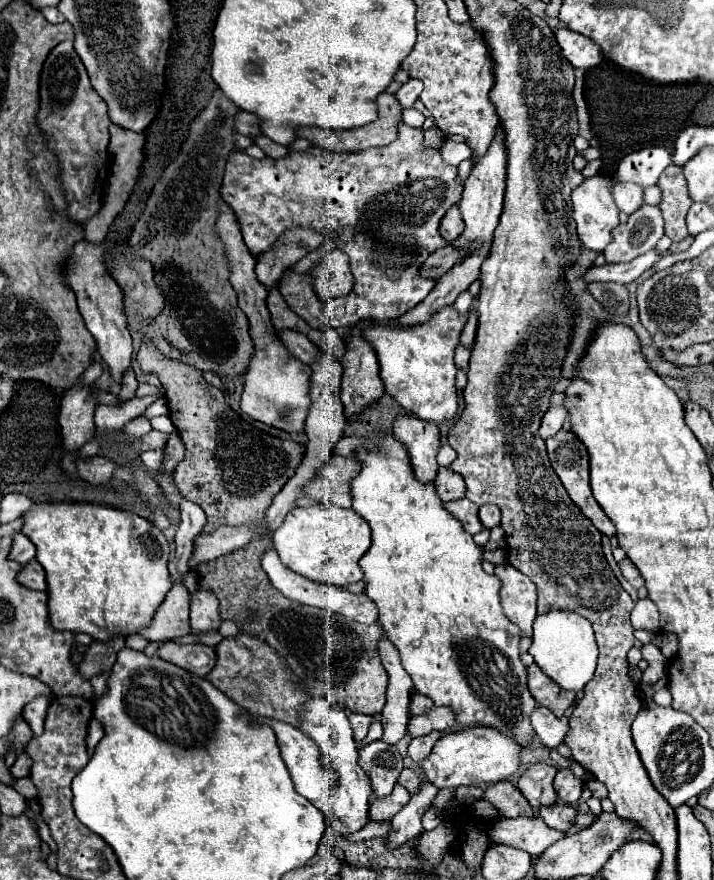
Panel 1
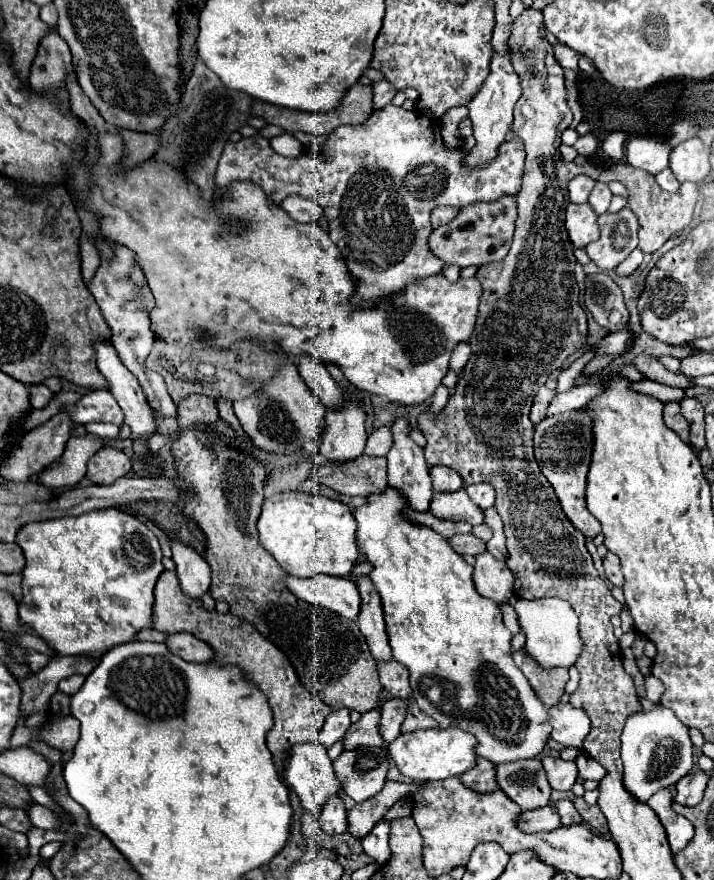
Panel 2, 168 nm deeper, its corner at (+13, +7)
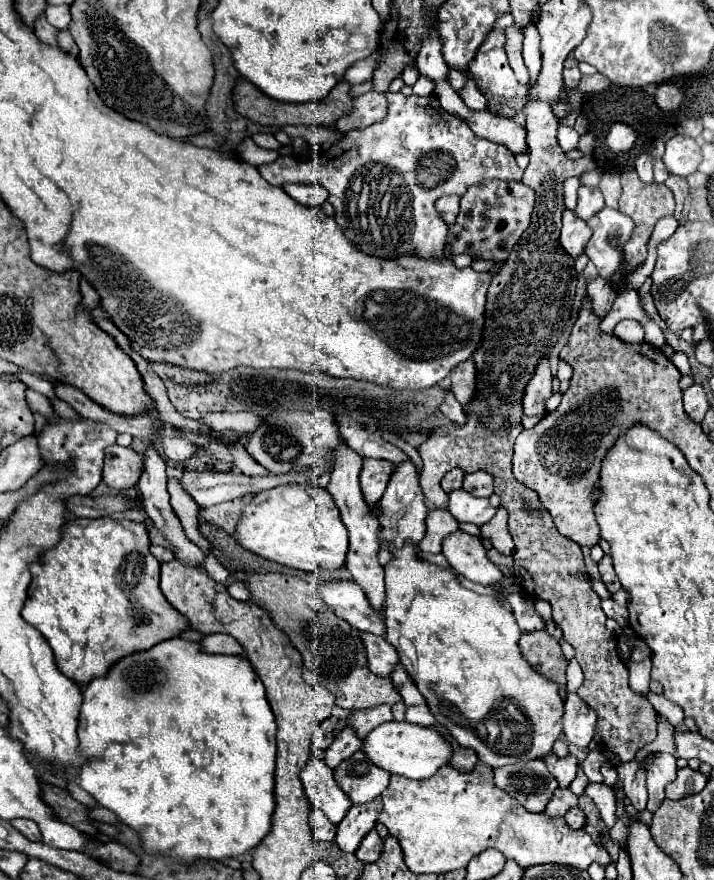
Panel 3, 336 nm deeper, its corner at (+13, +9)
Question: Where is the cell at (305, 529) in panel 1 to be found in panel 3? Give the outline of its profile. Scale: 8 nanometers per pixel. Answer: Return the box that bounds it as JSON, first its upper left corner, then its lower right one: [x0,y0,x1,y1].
[234,483,348,571]

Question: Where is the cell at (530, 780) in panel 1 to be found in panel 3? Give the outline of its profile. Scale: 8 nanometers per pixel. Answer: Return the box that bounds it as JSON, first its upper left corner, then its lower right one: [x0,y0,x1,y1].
[494,759,558,813]

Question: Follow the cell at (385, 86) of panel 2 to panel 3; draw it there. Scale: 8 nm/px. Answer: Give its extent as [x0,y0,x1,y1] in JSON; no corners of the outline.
[336,91,386,133]

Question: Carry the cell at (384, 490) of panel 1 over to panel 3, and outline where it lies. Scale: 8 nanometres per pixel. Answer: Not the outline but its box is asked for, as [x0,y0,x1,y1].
[376,529,564,767]

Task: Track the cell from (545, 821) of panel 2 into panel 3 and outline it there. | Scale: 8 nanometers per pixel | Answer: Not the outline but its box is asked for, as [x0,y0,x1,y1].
[544,789,578,817]

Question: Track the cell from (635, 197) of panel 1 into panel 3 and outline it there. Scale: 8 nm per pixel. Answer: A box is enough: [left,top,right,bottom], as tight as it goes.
[576,187,604,221]

